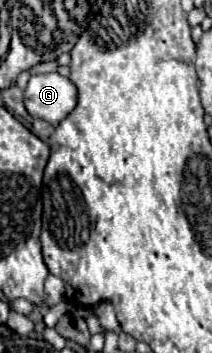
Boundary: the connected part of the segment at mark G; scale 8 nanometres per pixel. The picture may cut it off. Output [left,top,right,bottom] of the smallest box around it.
[25,73,77,125]

